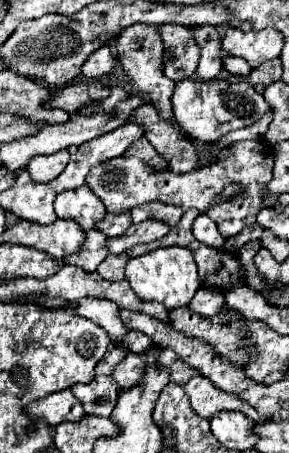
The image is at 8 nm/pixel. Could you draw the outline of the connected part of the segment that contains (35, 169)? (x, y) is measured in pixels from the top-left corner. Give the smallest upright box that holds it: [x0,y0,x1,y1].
[27,149,69,183]

